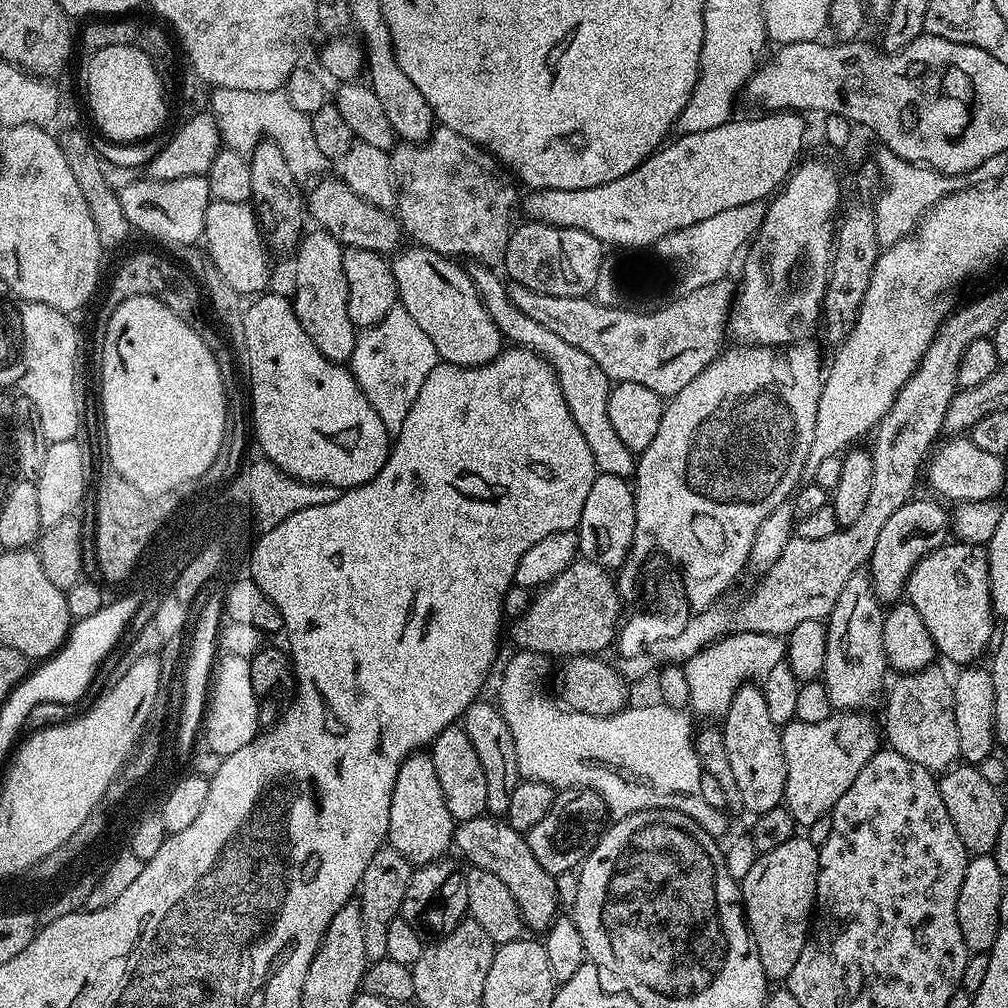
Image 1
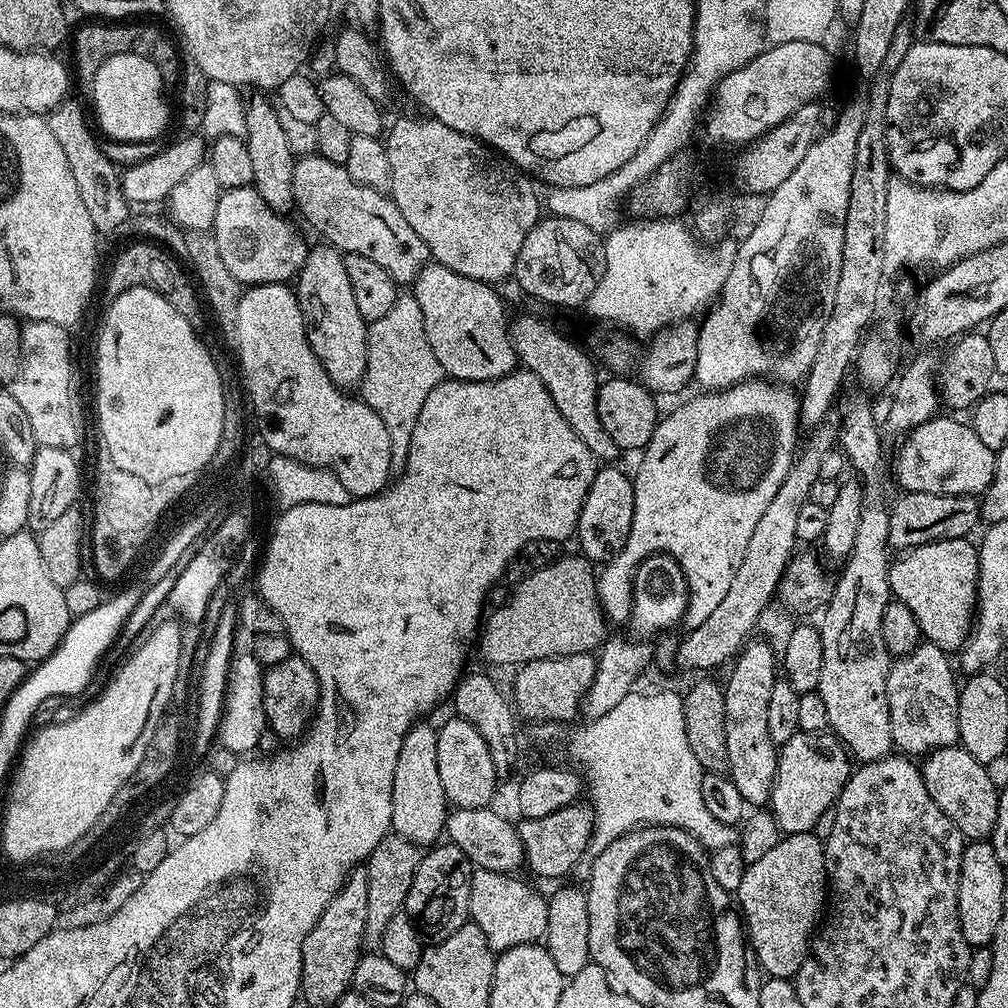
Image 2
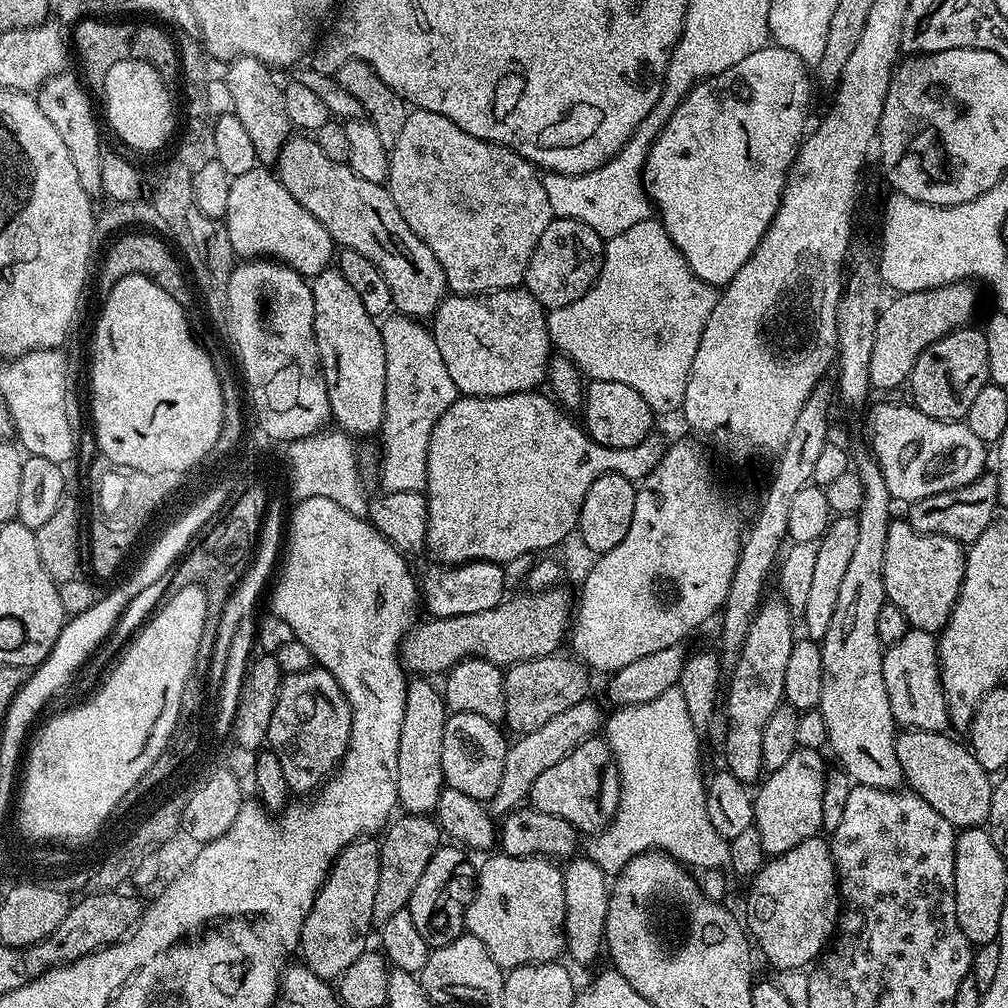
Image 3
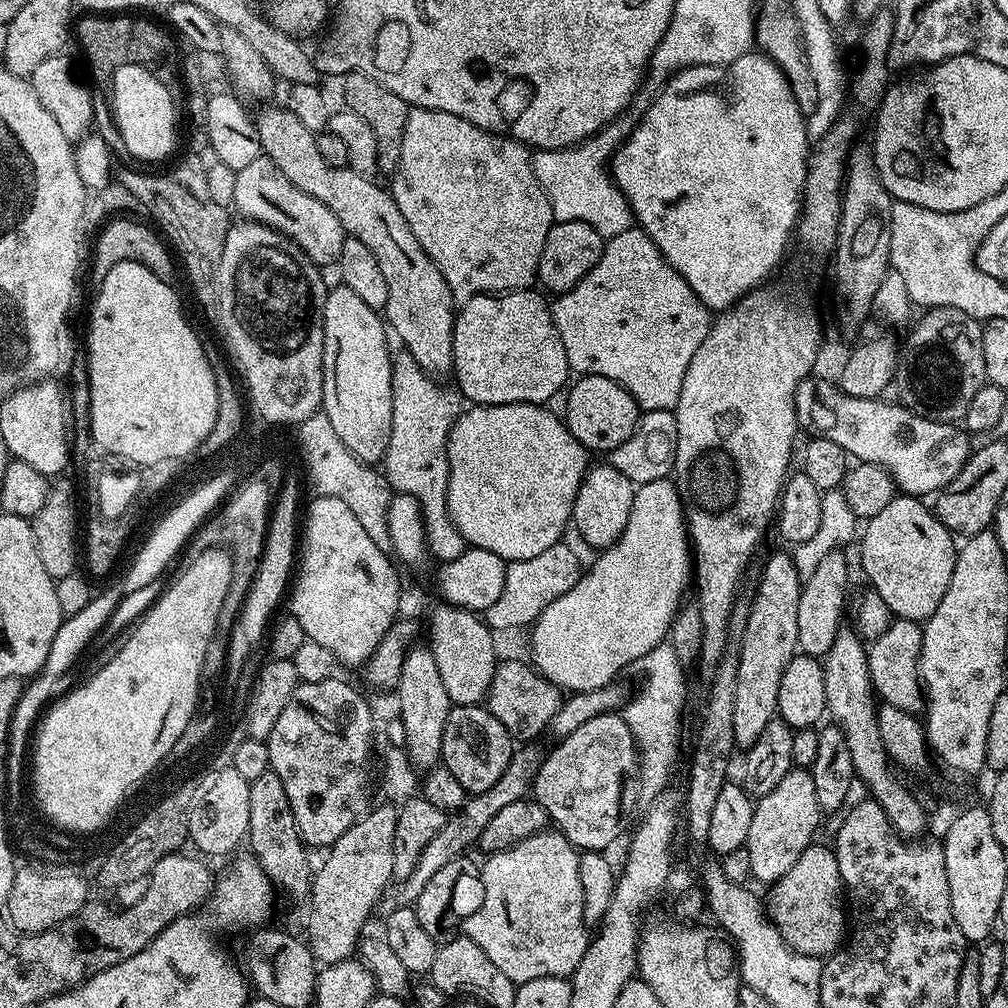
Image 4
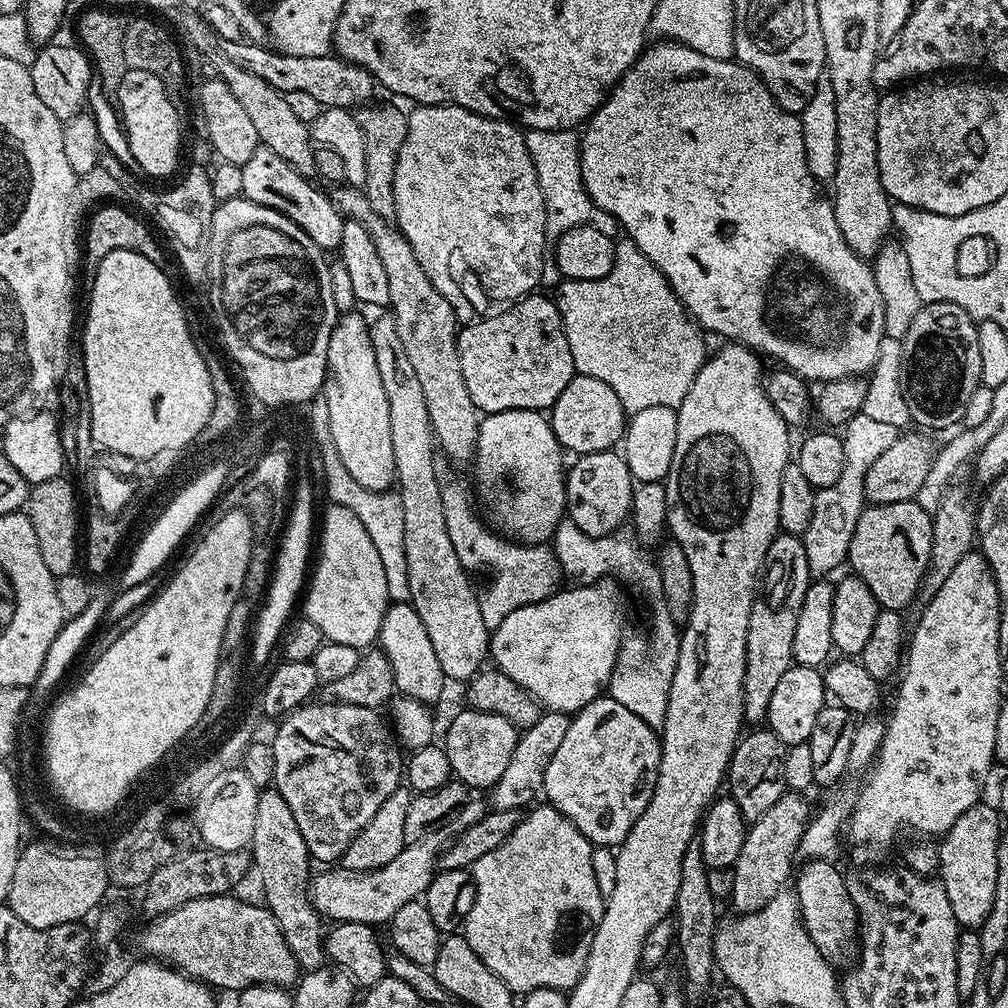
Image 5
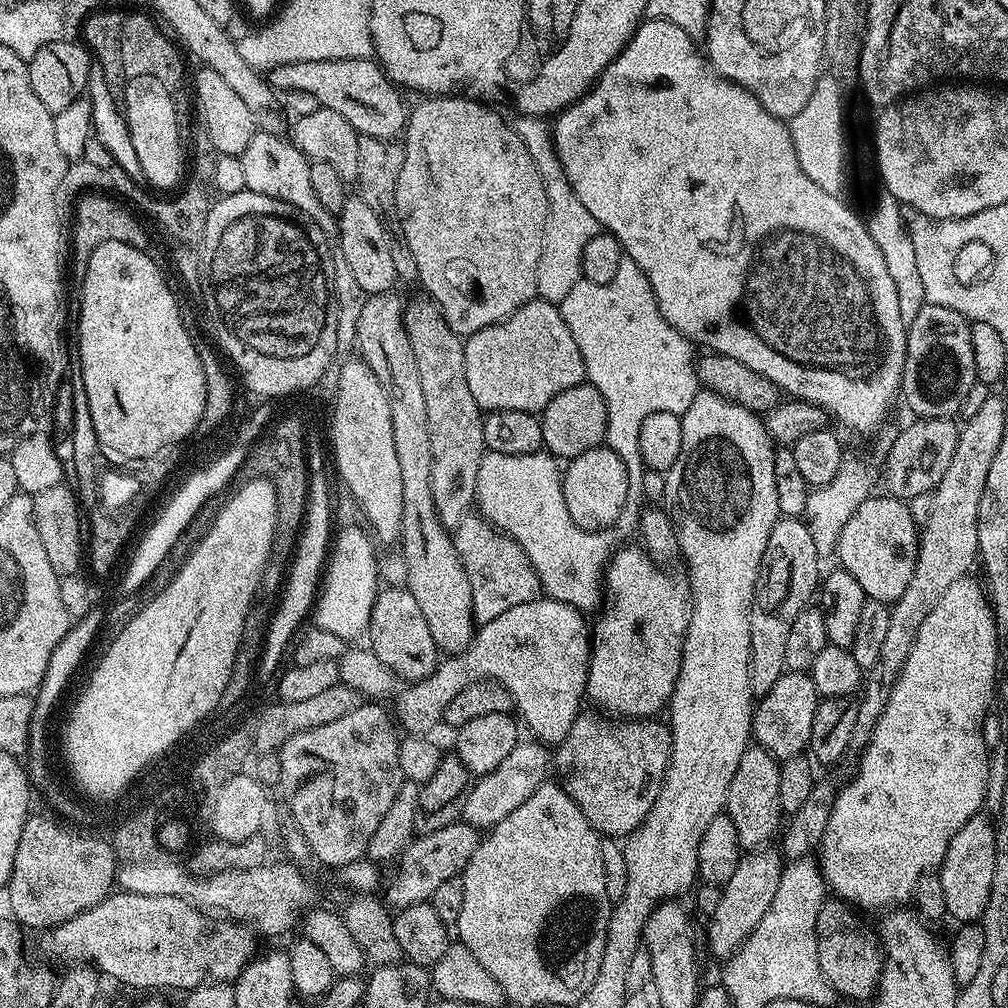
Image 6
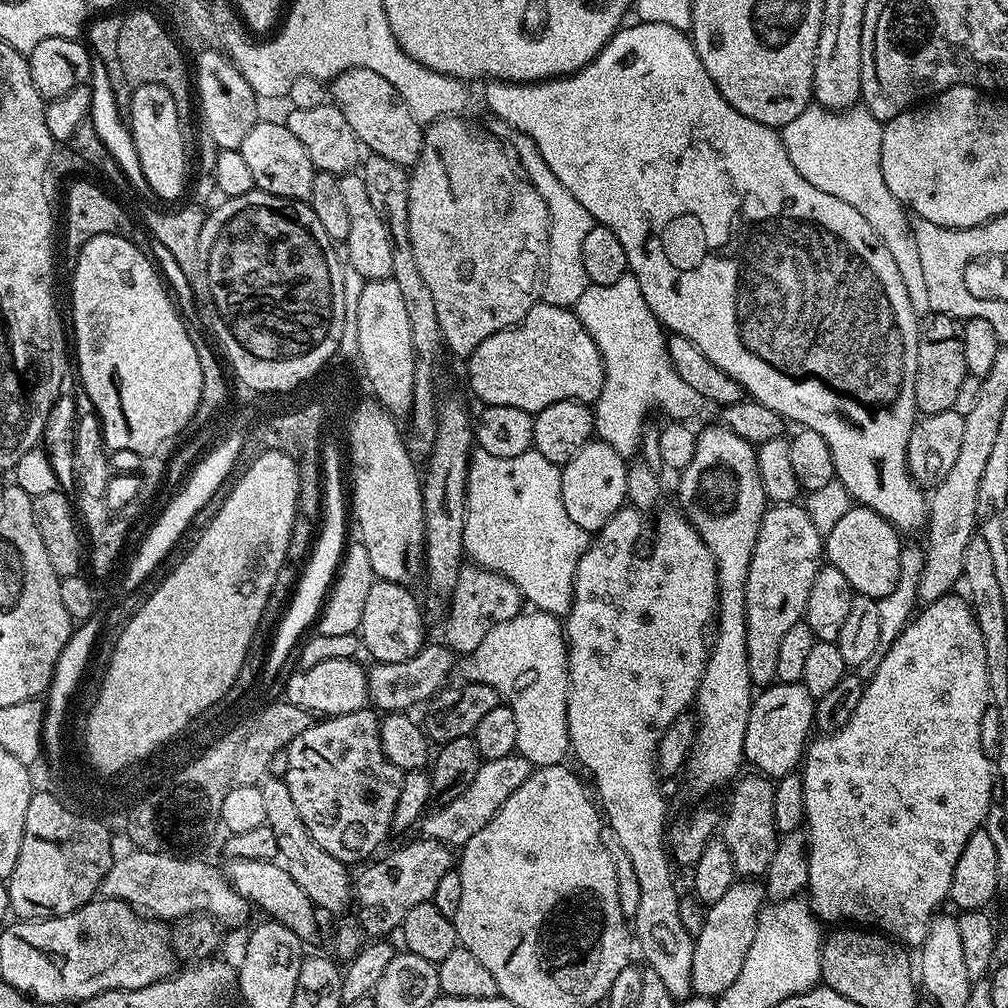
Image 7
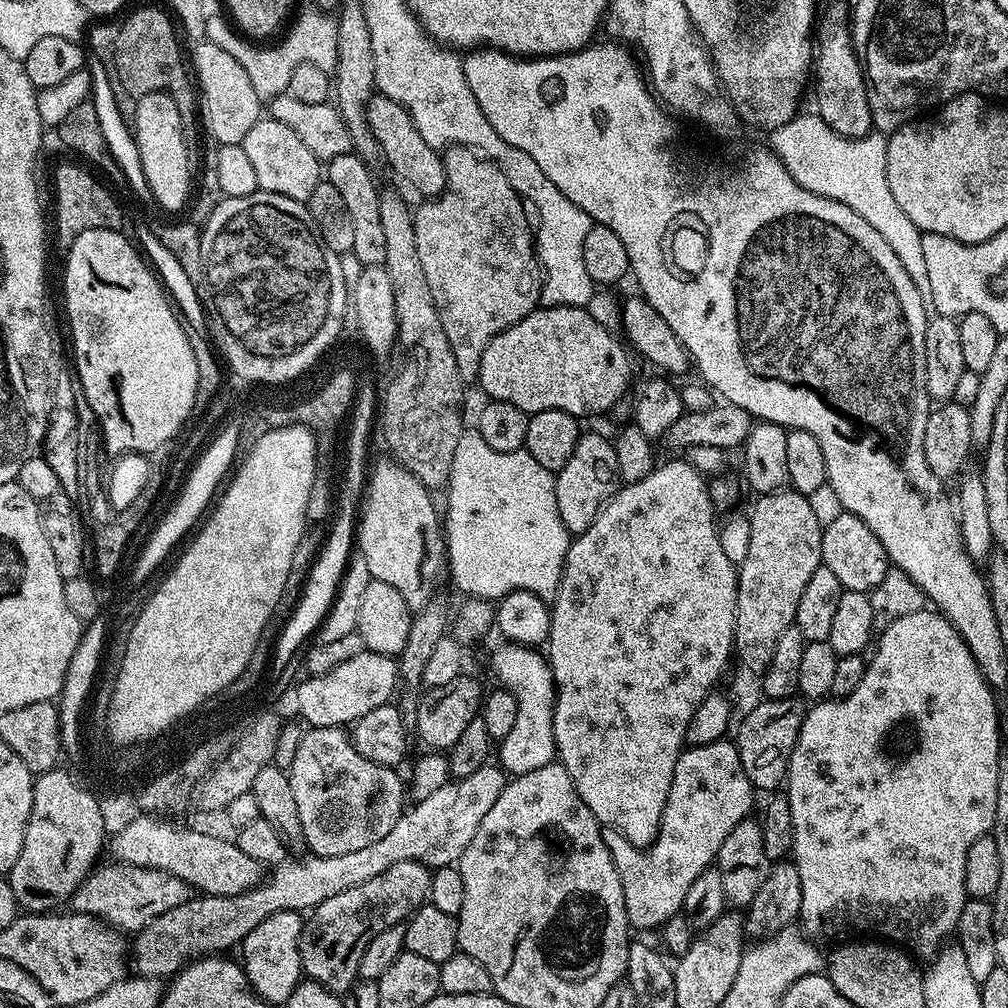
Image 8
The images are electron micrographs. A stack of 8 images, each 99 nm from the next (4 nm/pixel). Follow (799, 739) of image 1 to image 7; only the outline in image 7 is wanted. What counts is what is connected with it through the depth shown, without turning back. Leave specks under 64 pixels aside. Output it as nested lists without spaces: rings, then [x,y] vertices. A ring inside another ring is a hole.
[[[744,878],[730,886],[718,902],[707,905],[704,913],[704,925],[695,936],[694,970],[692,971],[692,990],[697,996],[719,998],[730,986],[734,978],[742,974],[742,962],[746,962],[746,953],[750,951],[750,942],[754,942],[756,923],[766,904],[765,885],[752,878]]]

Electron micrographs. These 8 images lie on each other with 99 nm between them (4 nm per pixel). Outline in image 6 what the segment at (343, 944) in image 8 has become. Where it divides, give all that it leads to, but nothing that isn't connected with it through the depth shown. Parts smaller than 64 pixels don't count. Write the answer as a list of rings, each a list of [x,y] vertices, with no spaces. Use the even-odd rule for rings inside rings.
[[[463,822],[442,826],[442,830],[417,835],[398,858],[398,863],[395,865],[396,873],[393,874],[388,889],[386,889],[387,884],[383,889],[385,892],[382,892],[382,899],[385,905],[389,909],[399,910],[406,906],[431,901],[434,890],[438,890],[441,882],[447,882],[448,879],[463,873],[474,850],[478,850],[481,839],[481,829]]]

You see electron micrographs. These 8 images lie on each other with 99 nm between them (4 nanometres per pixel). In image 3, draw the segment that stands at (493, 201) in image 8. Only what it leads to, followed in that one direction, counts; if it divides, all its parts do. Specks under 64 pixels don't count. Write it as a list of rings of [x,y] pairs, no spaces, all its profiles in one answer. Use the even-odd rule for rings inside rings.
[[[421,108],[409,111],[406,122],[402,126],[402,134],[398,134],[398,142],[394,142],[390,150],[386,187],[394,198],[394,206],[398,206],[402,218],[406,218],[406,226],[410,226],[410,230],[414,230],[414,234],[418,234],[418,238],[422,238],[422,242],[426,242],[426,246],[434,250],[434,258],[438,258],[442,266],[448,288],[461,296],[475,296],[481,292],[497,292],[503,288],[521,287],[526,270],[530,266],[530,258],[534,254],[534,246],[538,246],[538,238],[542,238],[546,226],[550,226],[550,222],[554,219],[550,210],[550,198],[546,198],[544,176],[535,164],[531,164],[526,158],[522,158],[506,146],[491,144],[488,140],[474,138],[474,134],[466,134],[462,126],[454,126],[454,122],[450,122],[450,118],[442,114],[434,114],[430,110]]]

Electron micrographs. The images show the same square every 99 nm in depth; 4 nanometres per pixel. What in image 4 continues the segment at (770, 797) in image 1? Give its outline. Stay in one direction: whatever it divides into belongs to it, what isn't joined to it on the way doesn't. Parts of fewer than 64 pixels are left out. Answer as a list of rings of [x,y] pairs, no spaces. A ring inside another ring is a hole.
[[[776,552],[764,564],[760,572],[760,585],[756,597],[751,597],[749,622],[739,640],[737,689],[734,703],[735,747],[747,750],[758,742],[766,722],[777,719],[778,686],[782,686],[782,674],[798,649],[798,598],[802,579],[791,555]]]

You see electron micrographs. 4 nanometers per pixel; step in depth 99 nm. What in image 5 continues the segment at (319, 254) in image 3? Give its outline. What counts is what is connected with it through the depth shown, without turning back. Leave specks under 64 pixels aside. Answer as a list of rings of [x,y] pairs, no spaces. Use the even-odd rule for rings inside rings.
[[[258,147],[254,154],[250,154],[250,162],[242,166],[242,196],[243,199],[250,202],[258,202],[262,206],[270,206],[270,210],[278,210],[290,218],[314,242],[322,249],[336,250],[339,249],[342,242],[342,226],[345,217],[341,216],[340,209],[332,202],[332,197],[327,191],[319,192],[312,185],[313,181],[309,177],[303,176],[286,158],[274,154],[274,150],[266,147]]]

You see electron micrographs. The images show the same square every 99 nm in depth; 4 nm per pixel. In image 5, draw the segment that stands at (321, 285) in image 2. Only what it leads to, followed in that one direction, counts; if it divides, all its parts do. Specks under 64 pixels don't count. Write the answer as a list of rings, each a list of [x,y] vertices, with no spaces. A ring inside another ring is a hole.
[[[356,312],[345,316],[343,313],[337,319],[326,350],[328,372],[324,375],[322,403],[330,414],[333,444],[342,465],[367,490],[387,492],[397,479],[394,441],[390,438],[390,402],[386,402],[382,378],[378,378],[378,362],[374,358],[369,327],[369,321],[364,321]]]

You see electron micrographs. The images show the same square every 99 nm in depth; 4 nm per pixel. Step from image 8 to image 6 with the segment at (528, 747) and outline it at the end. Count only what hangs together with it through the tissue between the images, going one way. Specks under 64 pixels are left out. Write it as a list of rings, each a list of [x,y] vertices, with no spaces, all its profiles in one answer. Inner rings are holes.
[[[537,598],[513,606],[506,614],[479,625],[470,646],[455,654],[448,654],[437,663],[435,670],[426,678],[409,683],[395,697],[394,716],[399,727],[408,734],[428,734],[431,728],[444,719],[446,706],[450,706],[454,694],[462,694],[466,686],[479,680],[497,680],[512,695],[515,711],[520,711],[519,719],[529,728],[531,735],[545,746],[558,746],[581,715],[580,703],[585,703],[588,684],[588,653],[590,651],[590,624],[585,613],[566,602]]]

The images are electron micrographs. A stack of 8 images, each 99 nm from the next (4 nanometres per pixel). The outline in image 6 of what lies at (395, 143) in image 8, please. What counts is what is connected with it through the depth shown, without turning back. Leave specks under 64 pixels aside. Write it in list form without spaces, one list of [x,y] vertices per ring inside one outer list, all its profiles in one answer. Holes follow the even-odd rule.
[[[375,59],[323,60],[322,62],[294,62],[282,68],[273,68],[267,73],[269,84],[277,93],[303,90],[314,94],[320,107],[342,114],[360,136],[379,140],[396,140],[403,133],[408,112],[404,100],[399,96],[397,85],[393,84]]]

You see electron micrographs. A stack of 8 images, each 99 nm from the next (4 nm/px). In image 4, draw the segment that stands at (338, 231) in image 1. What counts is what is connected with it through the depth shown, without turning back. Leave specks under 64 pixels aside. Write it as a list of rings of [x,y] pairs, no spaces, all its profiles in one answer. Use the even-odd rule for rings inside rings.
[[[272,106],[261,107],[264,109],[254,116],[261,153],[272,160],[298,190],[306,190],[306,194],[318,198],[322,206],[330,206],[345,233],[358,238],[358,242],[363,242],[374,258],[378,258],[378,266],[382,266],[386,287],[390,290],[382,310],[387,327],[394,336],[396,331],[397,338],[404,343],[403,351],[418,362],[423,372],[436,378],[447,377],[452,371],[452,331],[456,321],[452,291],[426,250],[418,246],[418,238],[414,238],[410,226],[406,226],[406,218],[402,218],[402,210],[398,210],[391,191],[387,187],[379,188],[373,177],[358,174],[352,168],[330,166],[330,162],[318,154],[316,133],[306,130],[287,106],[268,107]]]

